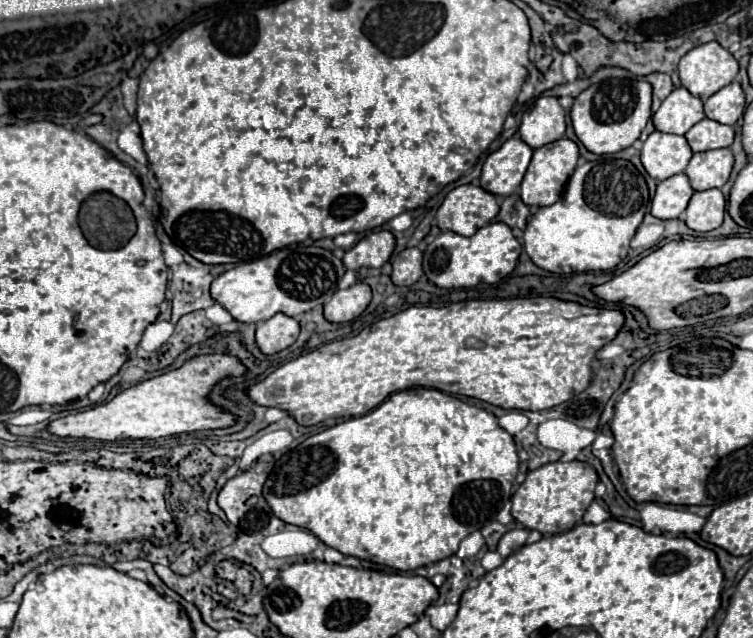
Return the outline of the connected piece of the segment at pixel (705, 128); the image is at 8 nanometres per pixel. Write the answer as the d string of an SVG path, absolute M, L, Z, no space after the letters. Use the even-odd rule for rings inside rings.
M702 119L686 133L686 139L688 139L692 151L722 149L722 147L732 145L734 127L718 123L718 121L712 121L712 119Z

